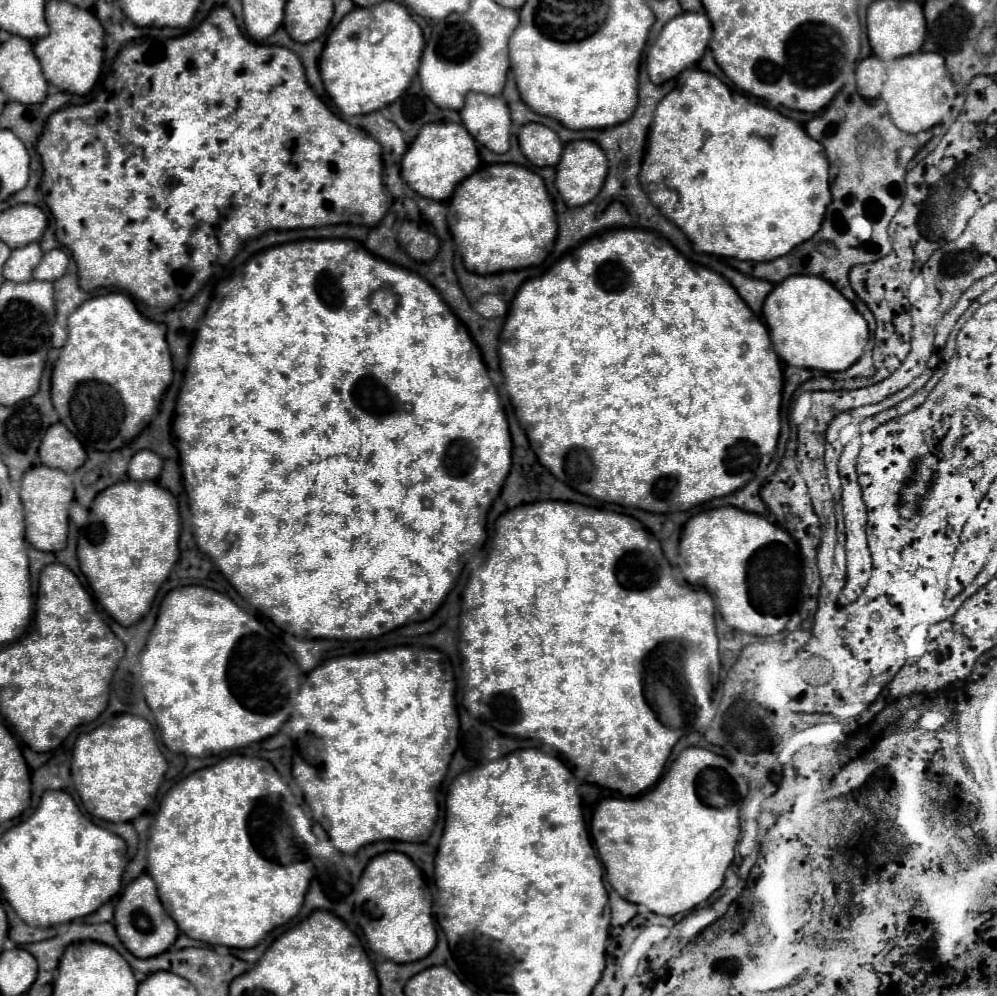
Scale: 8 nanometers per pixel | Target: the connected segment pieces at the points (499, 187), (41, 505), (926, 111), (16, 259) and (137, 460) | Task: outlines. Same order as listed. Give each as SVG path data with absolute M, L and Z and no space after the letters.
M517 164L483 166L471 178L465 178L449 200L447 222L463 264L473 274L495 274L541 264L553 250L558 232L555 208L547 196L543 178Z
M35 466L27 470L21 482L21 500L25 508L25 538L27 542L43 552L59 552L67 546L69 506L73 502L73 482L67 472L49 466Z
M915 52L897 58L891 64L889 78L885 82L881 98L885 100L887 112L899 130L907 134L917 134L941 122L941 118L951 110L951 106L945 106L945 92L941 90L943 78L947 78L945 58L935 52Z
M31 242L23 248L13 250L11 258L7 260L3 268L3 276L11 282L27 282L33 276L35 266L39 264L39 258L43 258L43 250L37 242Z
M139 450L129 462L129 480L157 480L163 460L151 450Z

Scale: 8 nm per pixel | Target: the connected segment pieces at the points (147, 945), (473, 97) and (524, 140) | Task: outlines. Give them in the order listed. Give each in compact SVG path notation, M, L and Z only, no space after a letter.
M141 874L137 880L133 880L117 898L115 928L125 948L137 958L153 958L155 954L163 954L163 950L169 950L179 936L175 922L169 918L157 896L155 882L147 874Z
M469 92L465 98L465 108L461 110L461 120L479 144L497 154L505 154L509 150L511 116L507 102L501 96Z
M527 124L519 130L519 148L535 166L555 166L563 152L559 136L543 124Z

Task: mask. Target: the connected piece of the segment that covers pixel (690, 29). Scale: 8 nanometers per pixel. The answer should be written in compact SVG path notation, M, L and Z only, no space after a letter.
M683 12L675 18L671 18L663 26L655 44L647 50L647 72L649 72L651 82L663 84L663 82L675 78L681 70L695 66L705 54L705 48L711 38L711 30L713 30L713 24L703 12Z

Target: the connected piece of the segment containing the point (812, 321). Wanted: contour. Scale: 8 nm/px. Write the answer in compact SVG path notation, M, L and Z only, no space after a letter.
M789 276L789 278L785 278L765 298L763 316L765 316L765 324L769 328L775 352L779 354L779 358L783 362L787 362L789 366L797 366L797 368L815 368L815 370L823 370L823 372L847 370L865 352L867 338L869 338L867 322L861 316L861 312L857 312L855 305L849 302L831 282L827 282L819 276Z

